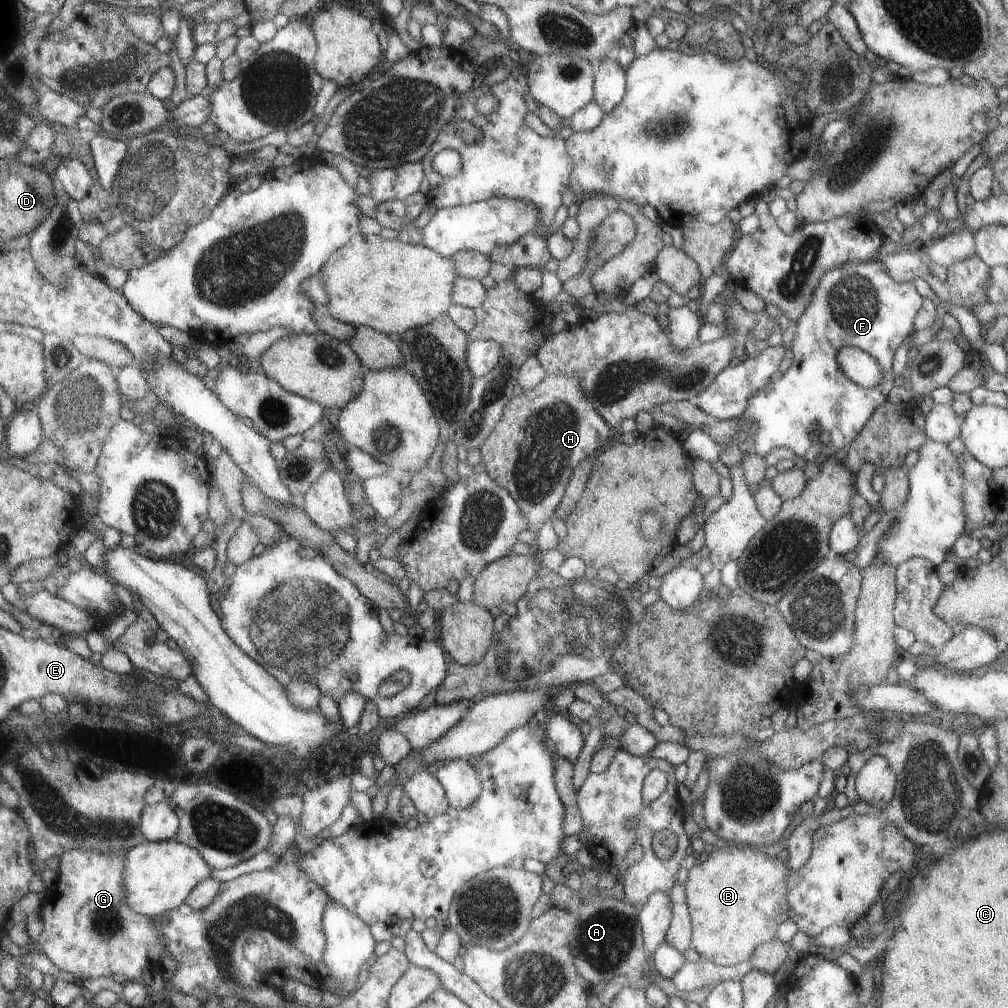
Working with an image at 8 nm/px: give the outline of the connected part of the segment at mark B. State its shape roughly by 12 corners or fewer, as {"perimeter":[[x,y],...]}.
{"perimeter":[[726,844],[684,883],[690,948],[737,965],[787,920],[782,856]]}

